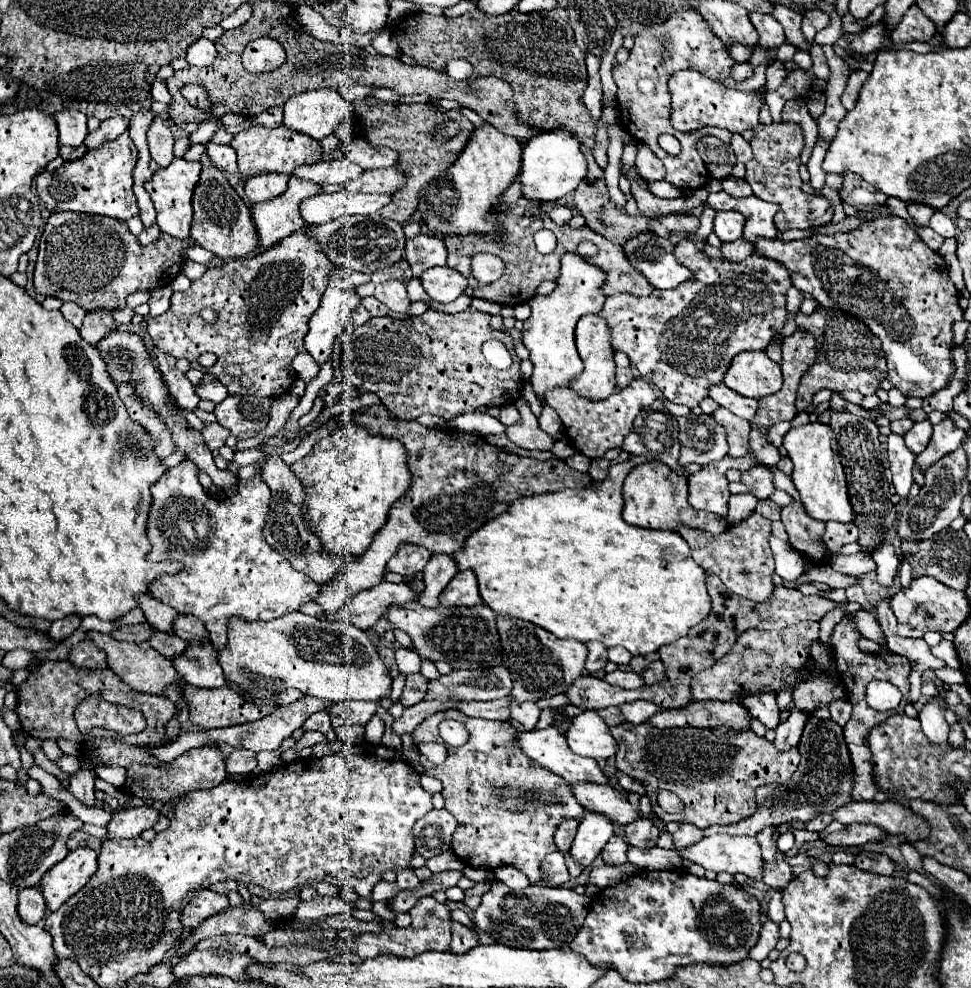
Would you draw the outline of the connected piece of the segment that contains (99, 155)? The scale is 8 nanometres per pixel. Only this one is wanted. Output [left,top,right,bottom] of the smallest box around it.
[37,131,139,219]

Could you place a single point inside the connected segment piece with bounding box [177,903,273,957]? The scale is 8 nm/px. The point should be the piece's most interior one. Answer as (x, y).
(248, 920)

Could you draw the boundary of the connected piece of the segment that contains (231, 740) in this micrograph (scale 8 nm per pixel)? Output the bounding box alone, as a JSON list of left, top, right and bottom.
[213,697,329,753]

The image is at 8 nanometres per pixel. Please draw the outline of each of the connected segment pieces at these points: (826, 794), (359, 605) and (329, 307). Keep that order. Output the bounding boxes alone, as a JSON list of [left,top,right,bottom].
[[705,717,853,835],[327,581,421,629],[305,267,357,367]]

